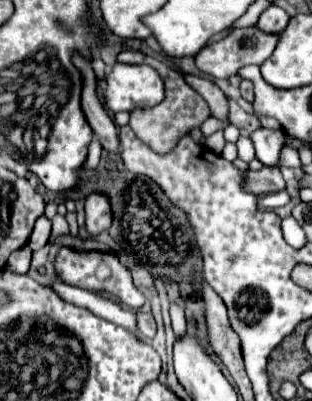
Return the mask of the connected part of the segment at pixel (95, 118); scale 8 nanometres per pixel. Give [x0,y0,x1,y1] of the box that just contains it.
[74,56,120,152]

